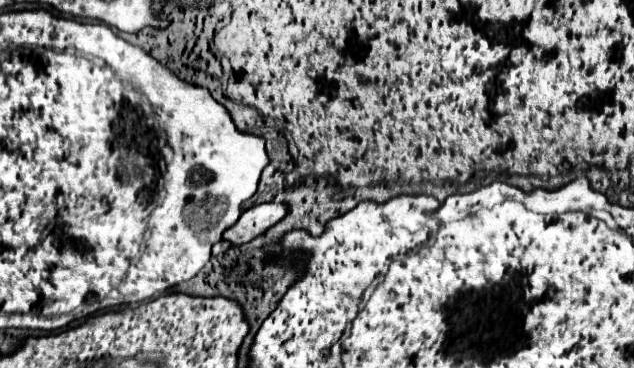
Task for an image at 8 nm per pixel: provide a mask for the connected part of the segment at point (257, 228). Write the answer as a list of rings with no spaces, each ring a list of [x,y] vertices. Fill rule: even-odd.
[[[278,203],[254,205],[242,213],[242,217],[232,229],[224,233],[224,241],[230,241],[232,245],[244,245],[254,237],[266,233],[284,215],[286,215],[286,205],[278,205]]]

